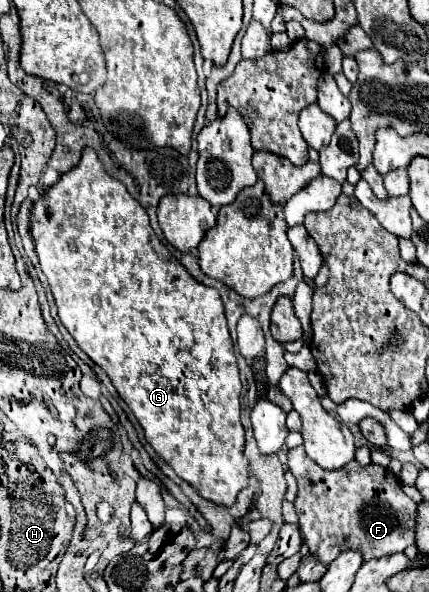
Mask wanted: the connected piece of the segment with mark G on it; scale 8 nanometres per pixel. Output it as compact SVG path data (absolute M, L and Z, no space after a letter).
M86 147L82 153L80 163L70 171L64 173L56 185L52 185L32 207L32 223L30 223L30 233L34 237L36 249L38 249L38 259L40 267L48 279L50 291L54 295L54 301L58 305L58 317L62 325L68 329L68 333L76 339L78 347L96 363L100 365L106 375L110 377L112 385L116 387L118 395L126 401L126 405L132 409L136 415L138 423L144 429L146 441L152 445L152 449L180 475L186 483L190 483L204 499L232 507L236 501L236 495L248 487L248 463L244 459L244 427L240 423L240 375L238 375L238 365L234 357L234 345L230 339L230 331L226 325L224 317L224 305L216 289L206 287L198 283L182 265L180 261L160 243L156 233L152 231L148 223L148 215L144 213L142 205L130 197L126 187L110 177L102 163L96 157L96 151L92 147Z

